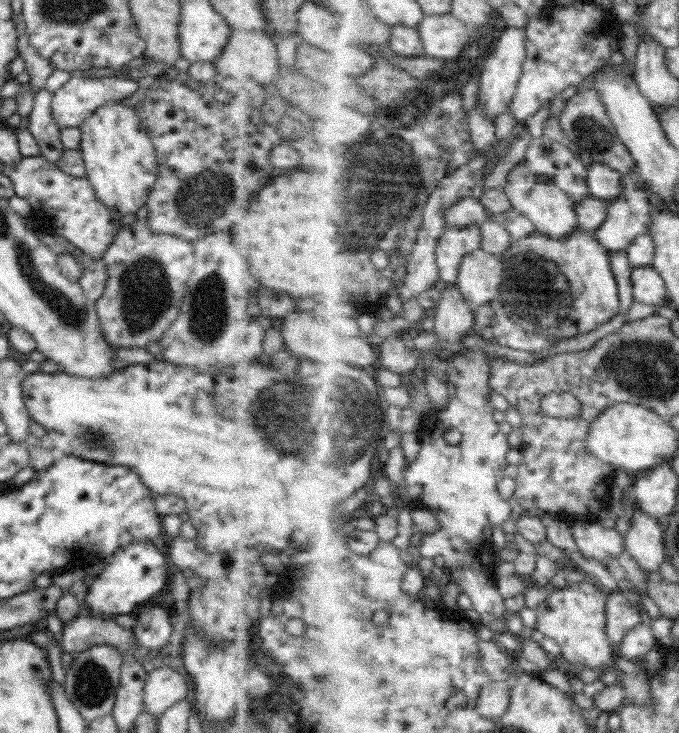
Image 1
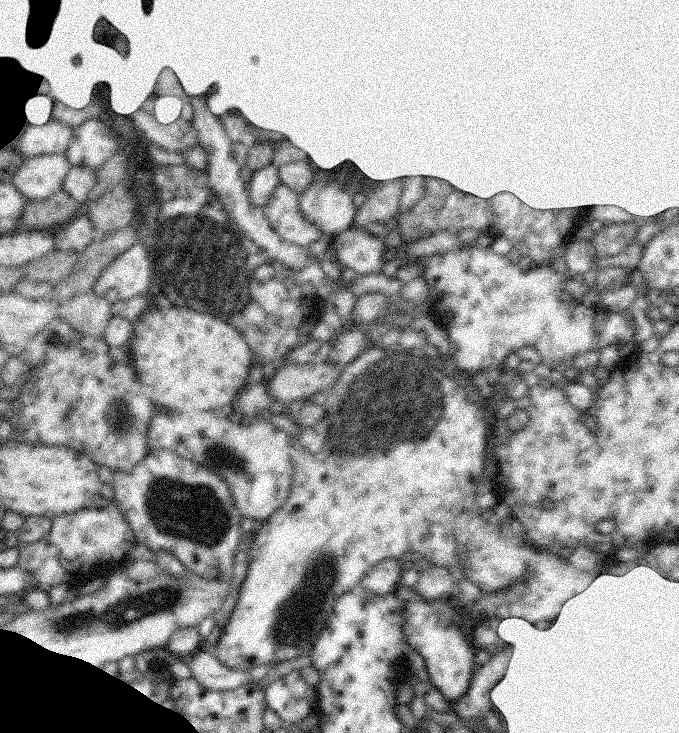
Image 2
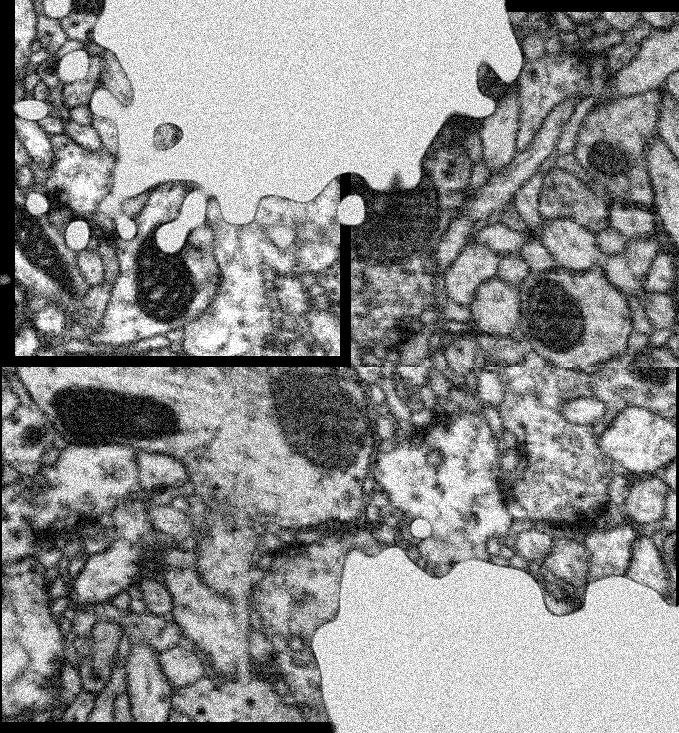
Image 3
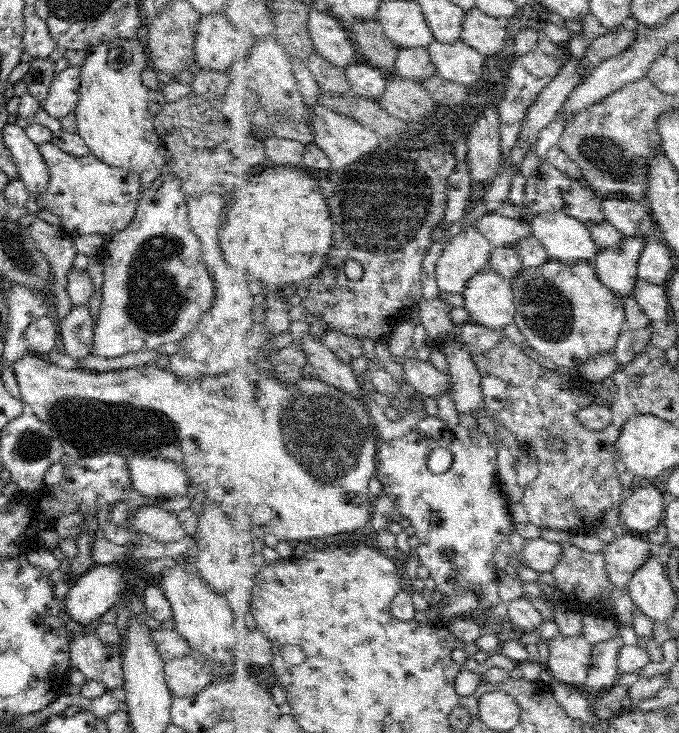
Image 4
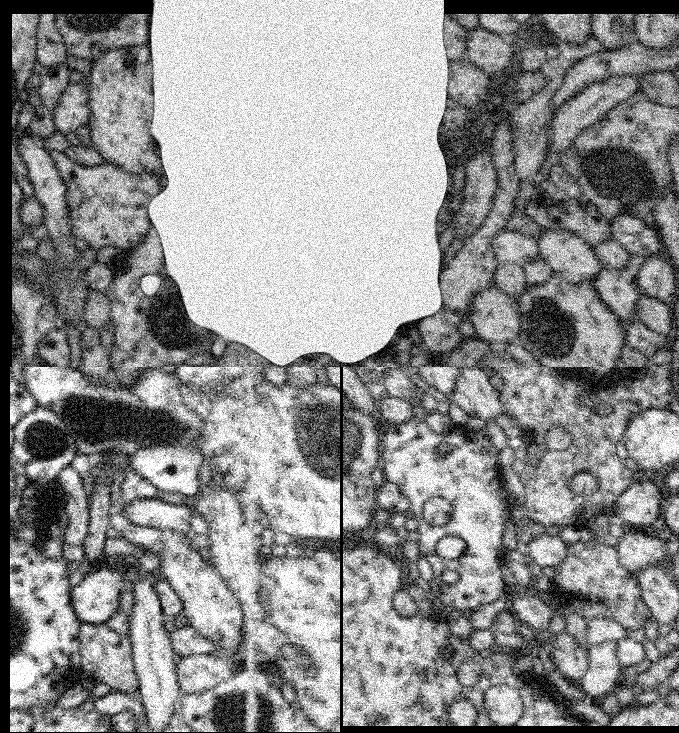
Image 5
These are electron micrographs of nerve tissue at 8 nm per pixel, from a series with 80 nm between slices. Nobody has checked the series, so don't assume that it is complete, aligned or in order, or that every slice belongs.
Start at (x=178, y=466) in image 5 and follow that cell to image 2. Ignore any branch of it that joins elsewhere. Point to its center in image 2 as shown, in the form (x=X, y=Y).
(x=383, y=578)

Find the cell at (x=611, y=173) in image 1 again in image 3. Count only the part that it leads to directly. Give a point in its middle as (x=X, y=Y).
(x=636, y=222)

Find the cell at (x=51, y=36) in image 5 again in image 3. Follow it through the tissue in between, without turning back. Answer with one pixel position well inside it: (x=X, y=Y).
(x=47, y=30)

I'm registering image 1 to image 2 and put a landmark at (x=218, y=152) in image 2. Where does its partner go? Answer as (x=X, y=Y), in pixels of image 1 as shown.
(x=489, y=161)

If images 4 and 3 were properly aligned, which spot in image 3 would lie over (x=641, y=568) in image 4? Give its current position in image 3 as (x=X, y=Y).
(x=637, y=562)

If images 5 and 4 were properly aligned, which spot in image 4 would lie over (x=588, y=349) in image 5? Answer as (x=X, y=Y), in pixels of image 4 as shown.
(x=587, y=335)

